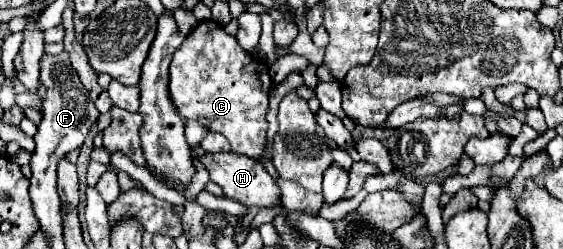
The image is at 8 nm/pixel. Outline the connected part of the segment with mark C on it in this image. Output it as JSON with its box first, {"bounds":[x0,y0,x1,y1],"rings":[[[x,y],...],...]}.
{"bounds":[170,20,272,160],"rings":[[[208,20],[200,22],[182,42],[182,46],[174,52],[172,64],[170,64],[170,96],[176,104],[176,110],[182,118],[198,120],[202,126],[206,126],[212,132],[220,132],[228,138],[230,146],[238,154],[246,154],[254,160],[258,160],[266,148],[266,132],[268,132],[268,94],[272,88],[272,78],[268,74],[268,66],[264,60],[252,58],[236,40],[236,36],[230,36],[224,32],[224,26]]]}

